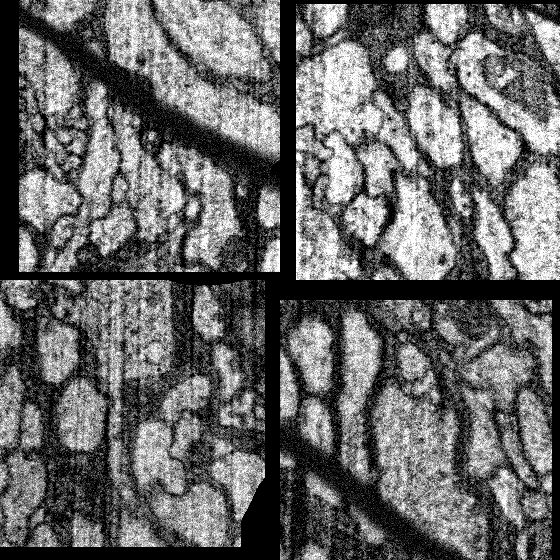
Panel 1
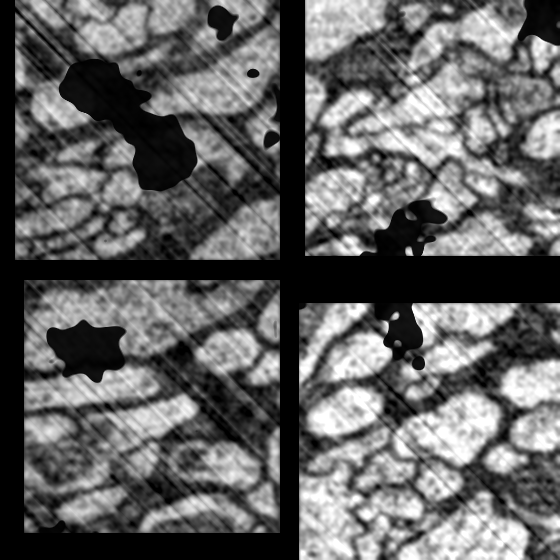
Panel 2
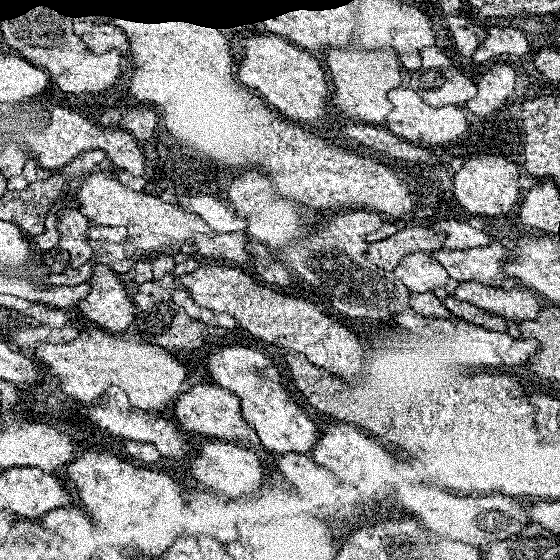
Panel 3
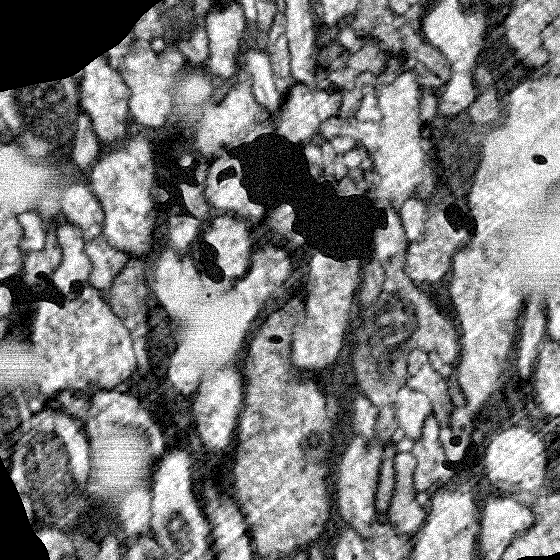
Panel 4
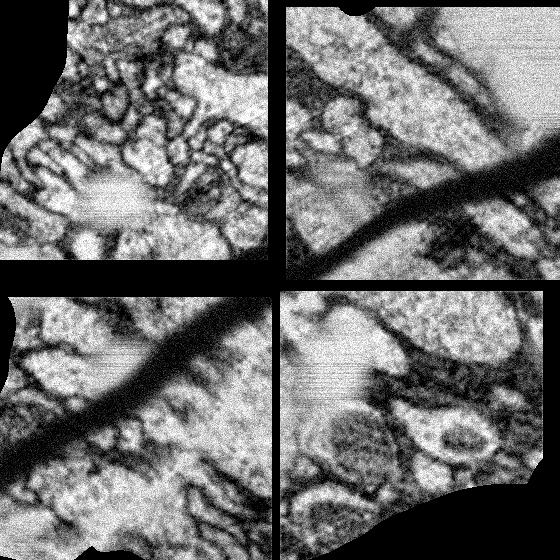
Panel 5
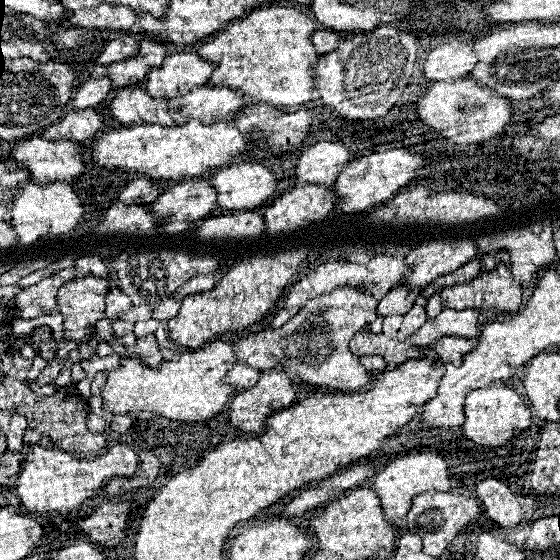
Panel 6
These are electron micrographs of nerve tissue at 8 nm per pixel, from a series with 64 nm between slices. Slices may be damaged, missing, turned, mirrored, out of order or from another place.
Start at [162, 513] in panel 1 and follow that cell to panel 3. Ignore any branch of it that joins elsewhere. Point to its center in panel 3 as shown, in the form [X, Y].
[363, 79]

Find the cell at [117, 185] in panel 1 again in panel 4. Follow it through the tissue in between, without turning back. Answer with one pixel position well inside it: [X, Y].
[369, 110]

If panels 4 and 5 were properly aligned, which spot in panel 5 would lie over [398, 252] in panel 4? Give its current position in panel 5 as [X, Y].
[339, 163]

